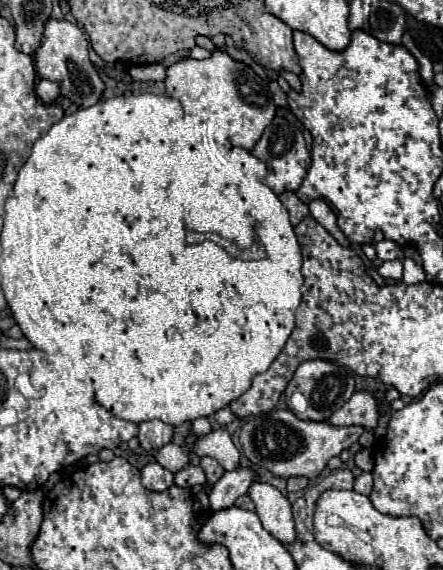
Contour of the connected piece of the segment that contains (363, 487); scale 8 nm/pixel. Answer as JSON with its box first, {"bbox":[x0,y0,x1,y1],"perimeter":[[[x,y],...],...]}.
{"bbox":[355,472,373,496],"perimeter":[[[361,472],[357,478],[355,478],[355,488],[359,494],[365,494],[369,496],[371,494],[371,488],[373,488],[373,478],[369,472]]]}

